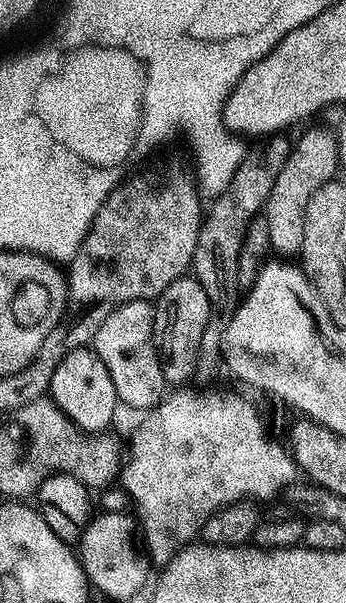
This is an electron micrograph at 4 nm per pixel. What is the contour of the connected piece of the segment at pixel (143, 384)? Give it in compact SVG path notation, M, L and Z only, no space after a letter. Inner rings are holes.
M149 301L129 302L111 312L94 333L92 348L104 360L104 368L112 376L112 385L123 407L149 412L162 401L168 384L154 346L154 306Z

